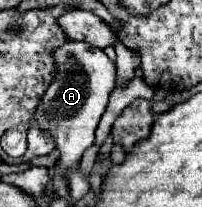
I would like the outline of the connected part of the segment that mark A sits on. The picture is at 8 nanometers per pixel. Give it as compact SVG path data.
M66 41L52 53L52 57L56 63L56 75L36 107L34 119L30 123L36 123L54 139L60 153L58 171L62 181L68 185L68 173L78 169L82 153L94 143L94 131L116 85L116 65L102 49L86 41Z

